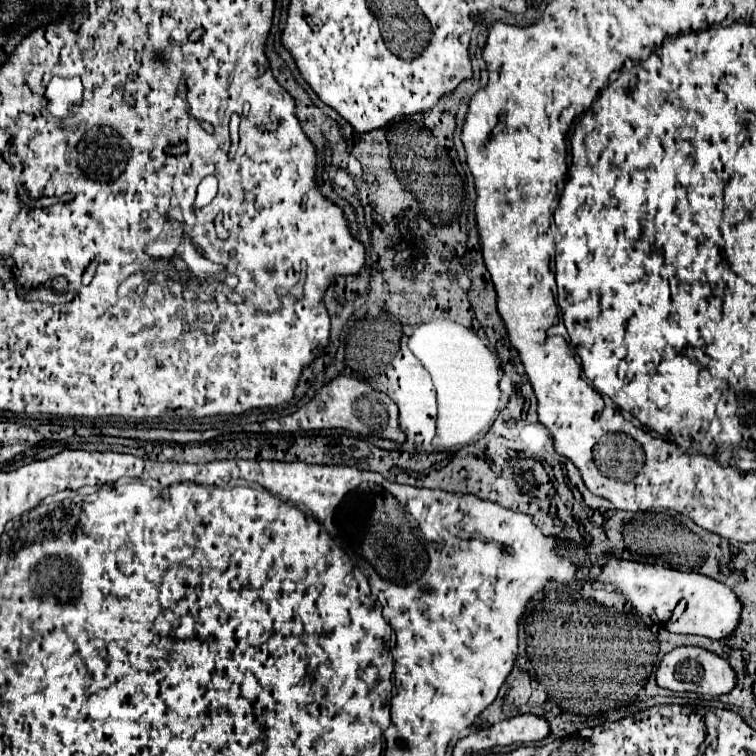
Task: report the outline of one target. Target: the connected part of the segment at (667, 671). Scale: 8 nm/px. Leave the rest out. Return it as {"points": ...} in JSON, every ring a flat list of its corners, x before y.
{"points":[[677,647,667,653,657,669,657,683,659,687,671,691,693,691,699,695,725,695,731,693,737,685,737,673,729,665,725,657,719,657,703,647]]}

